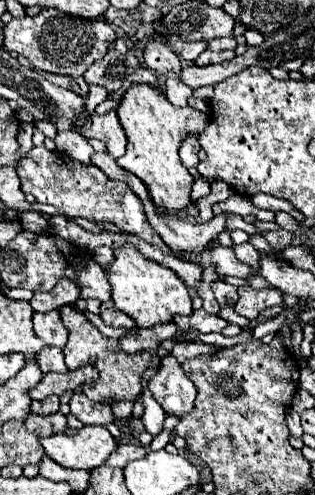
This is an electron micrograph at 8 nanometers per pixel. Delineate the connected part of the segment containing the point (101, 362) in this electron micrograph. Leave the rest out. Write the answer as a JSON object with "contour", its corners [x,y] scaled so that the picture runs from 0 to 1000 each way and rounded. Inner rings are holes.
{"contour":[[[206,616],[200,624],[187,624],[194,632],[194,648],[206,657],[206,665],[219,669],[219,689],[200,701],[200,717],[206,717],[206,733],[213,741],[263,741],[263,737],[295,737],[314,749],[314,766],[270,774],[263,778],[263,794],[289,806],[289,810],[327,810],[340,802],[371,806],[371,810],[435,810],[454,794],[454,778],[448,778],[448,758],[467,741],[498,741],[505,737],[505,721],[486,709],[454,709],[454,713],[429,713],[429,717],[403,717],[397,709],[378,705],[371,685],[346,685],[333,681],[244,620],[232,616]]]}

